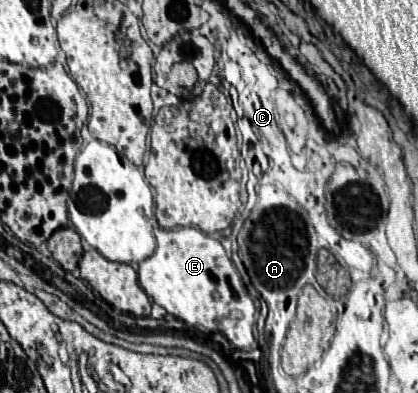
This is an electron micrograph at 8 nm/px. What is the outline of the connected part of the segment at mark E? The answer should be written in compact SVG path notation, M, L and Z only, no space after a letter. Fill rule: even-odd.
M156 228L156 250L140 264L130 264L140 280L140 286L152 302L190 326L204 326L212 332L222 332L234 348L256 348L254 338L254 298L248 294L234 262L222 244L200 228Z

